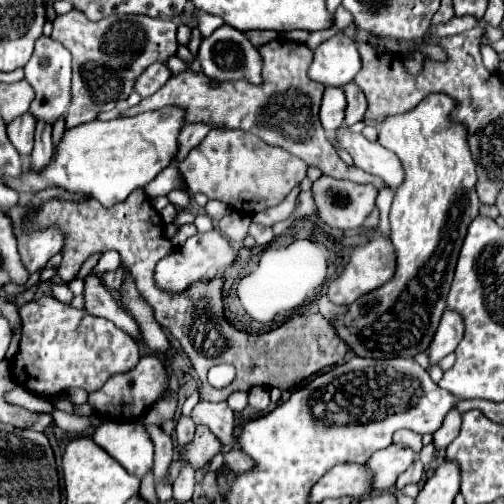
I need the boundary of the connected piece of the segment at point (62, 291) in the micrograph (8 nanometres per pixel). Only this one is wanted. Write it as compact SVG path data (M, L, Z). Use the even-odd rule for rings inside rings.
M50 282L50 288L52 288L52 294L54 294L54 298L58 298L60 302L66 302L66 304L70 304L70 300L72 300L72 292L70 292L70 288L66 286L66 284L54 284L54 282Z

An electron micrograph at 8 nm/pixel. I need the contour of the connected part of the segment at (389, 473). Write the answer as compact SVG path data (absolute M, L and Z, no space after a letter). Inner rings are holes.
M392 444L372 454L366 468L372 472L372 490L390 490L396 478L414 462L416 454L404 444Z

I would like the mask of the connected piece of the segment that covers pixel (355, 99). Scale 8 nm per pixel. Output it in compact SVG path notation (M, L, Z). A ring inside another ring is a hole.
M350 82L350 84L344 86L344 94L346 94L346 100L348 100L344 124L352 126L352 124L356 124L356 122L360 122L364 118L366 98L364 98L364 92L354 82Z

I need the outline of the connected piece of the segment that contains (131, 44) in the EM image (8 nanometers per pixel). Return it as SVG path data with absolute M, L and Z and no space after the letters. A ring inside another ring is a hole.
M70 10L54 20L52 38L72 52L72 104L66 116L66 128L94 120L100 112L116 108L120 96L130 96L136 78L156 60L176 54L174 20L158 20L150 16L116 16L100 22L86 20L84 12Z

